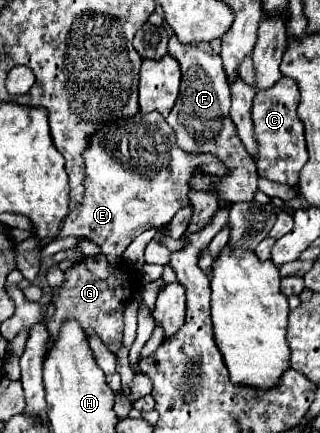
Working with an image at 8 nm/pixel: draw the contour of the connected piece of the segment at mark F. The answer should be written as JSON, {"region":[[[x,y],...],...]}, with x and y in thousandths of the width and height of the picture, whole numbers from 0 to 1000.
{"region":[[[553,85],[528,90],[528,127],[559,141],[572,187],[566,187],[566,215],[547,233],[541,256],[522,270],[522,284],[541,293],[553,312],[553,335],[603,358],[622,353],[659,353],[672,358],[703,386],[709,404],[641,404],[641,409],[597,409],[591,432],[603,441],[666,441],[678,460],[703,473],[728,473],[747,464],[791,464],[791,450],[803,441],[803,386],[791,381],[791,363],[772,353],[766,335],[753,335],[753,321],[741,316],[741,298],[716,270],[722,247],[722,219],[716,219],[716,192],[709,173],[691,150],[691,132],[672,122],[647,122],[634,104],[566,104]]]}

